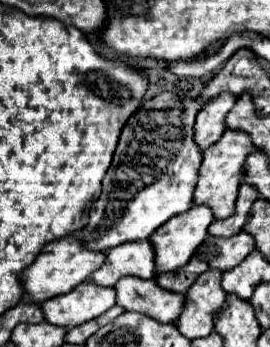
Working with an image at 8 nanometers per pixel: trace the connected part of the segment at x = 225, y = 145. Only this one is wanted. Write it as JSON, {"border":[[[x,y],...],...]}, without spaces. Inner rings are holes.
{"border":[[[230,129],[224,131],[220,141],[202,153],[202,165],[198,171],[194,203],[210,207],[214,213],[214,219],[224,219],[224,217],[232,215],[234,203],[238,197],[240,179],[242,179],[242,165],[244,165],[244,159],[252,151],[254,151],[254,147],[252,147],[252,141],[248,139],[248,135],[244,135],[242,131],[230,131]]]}

